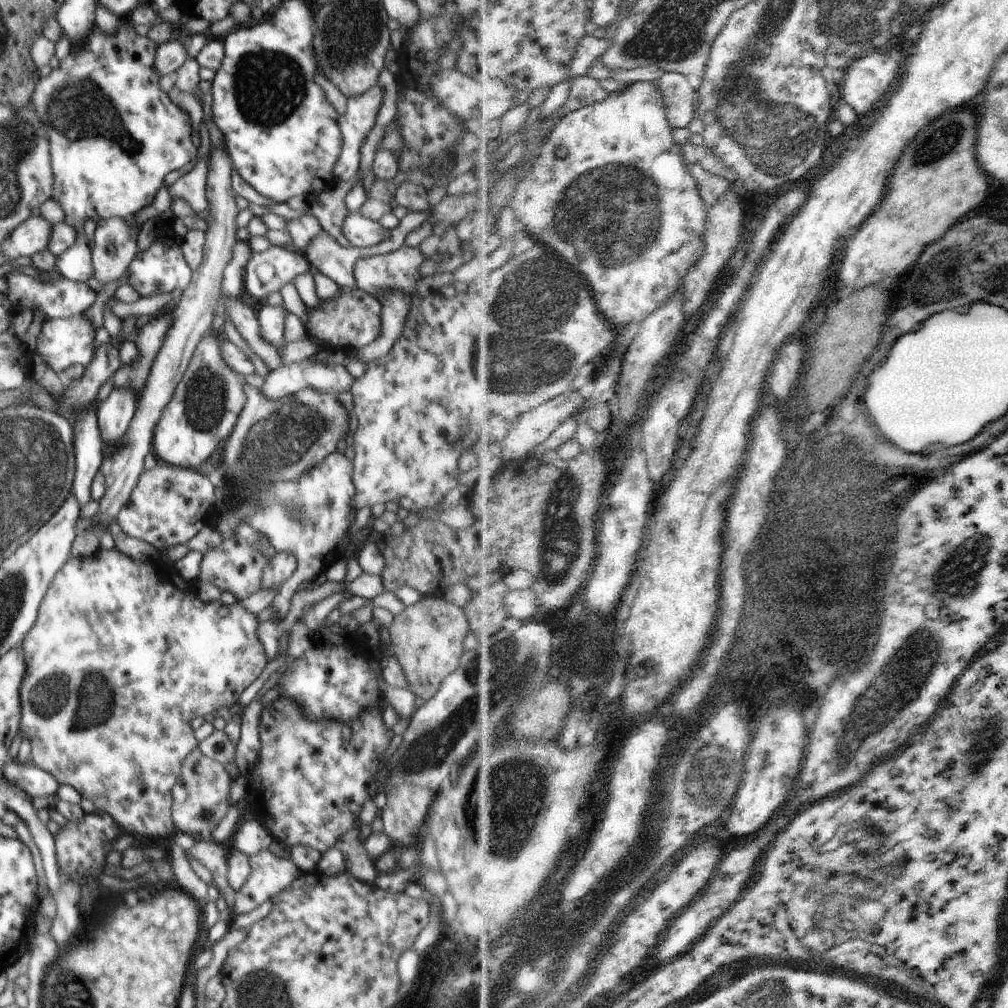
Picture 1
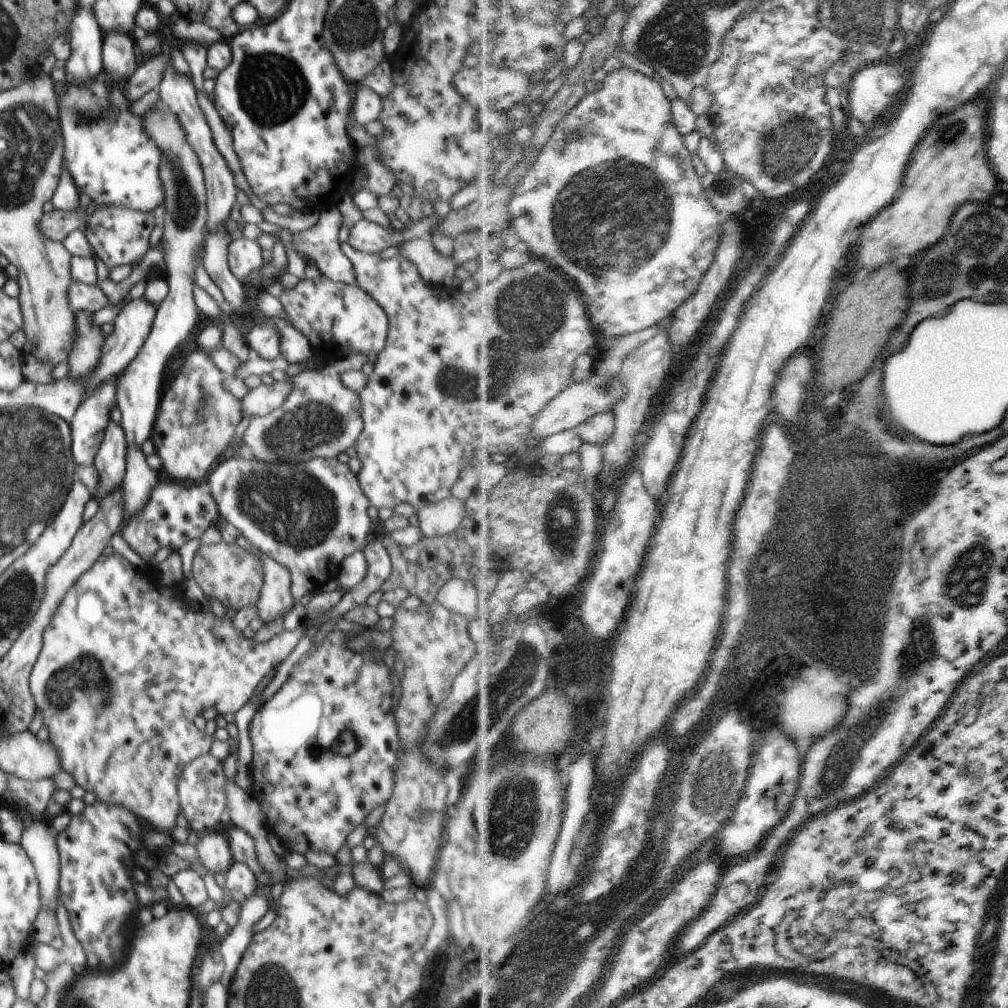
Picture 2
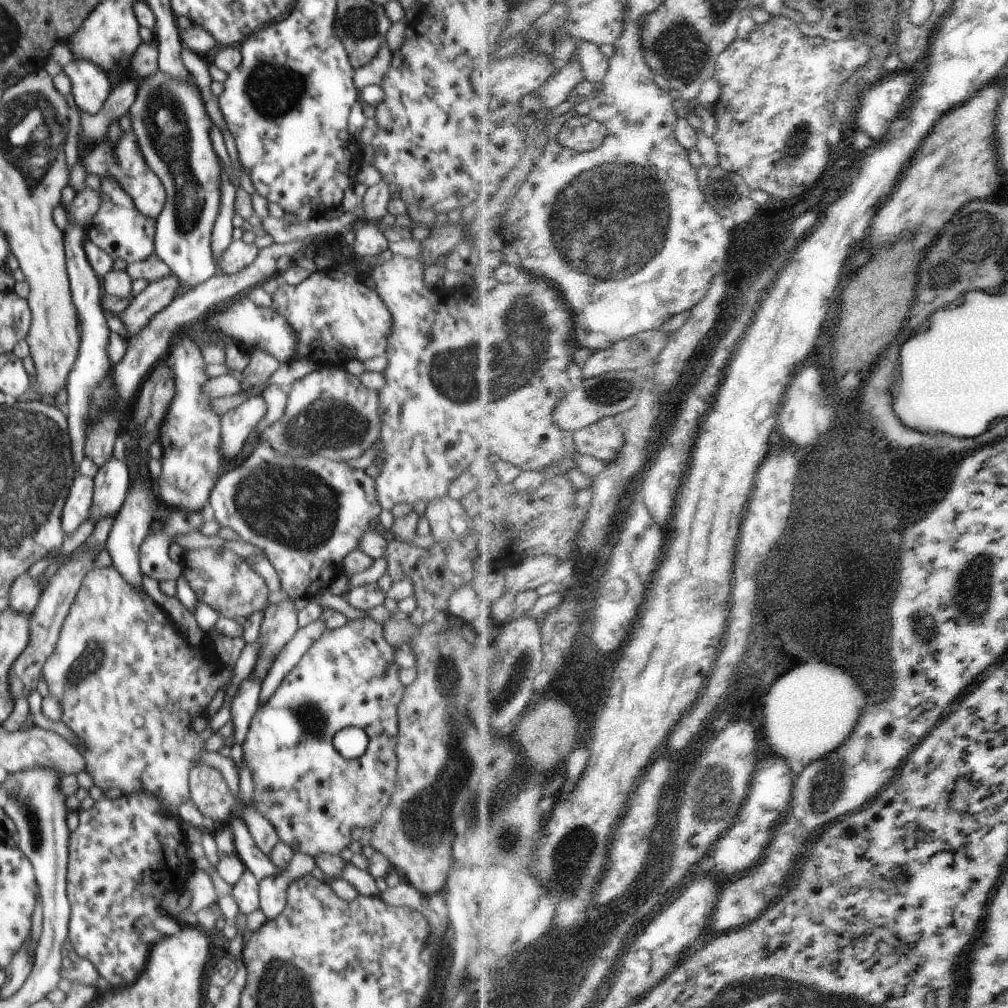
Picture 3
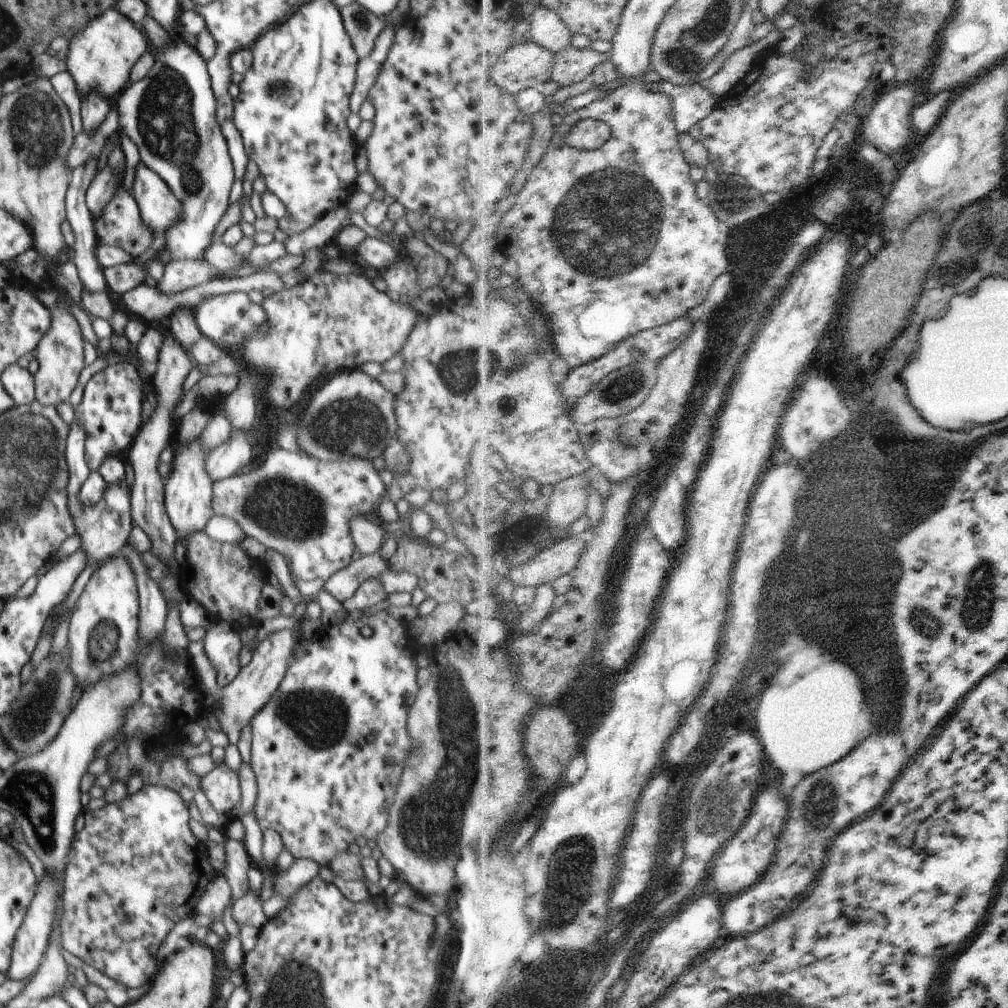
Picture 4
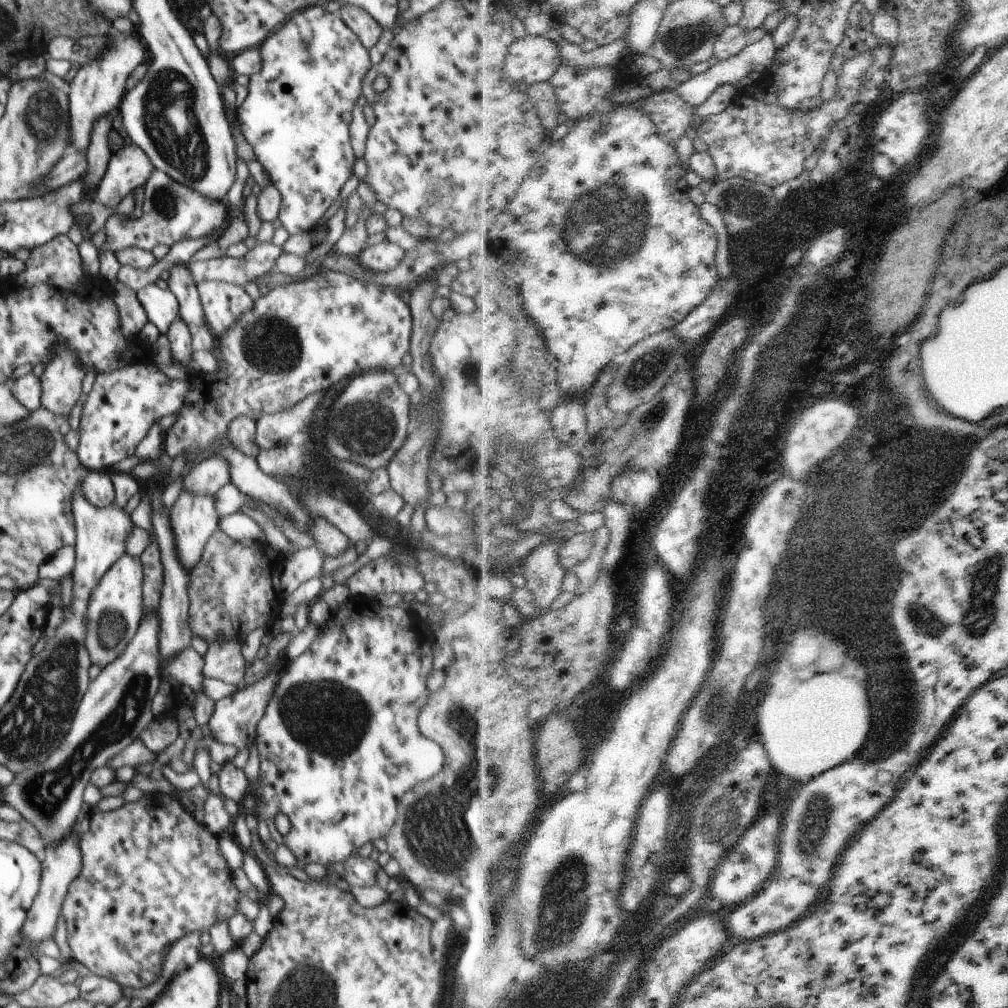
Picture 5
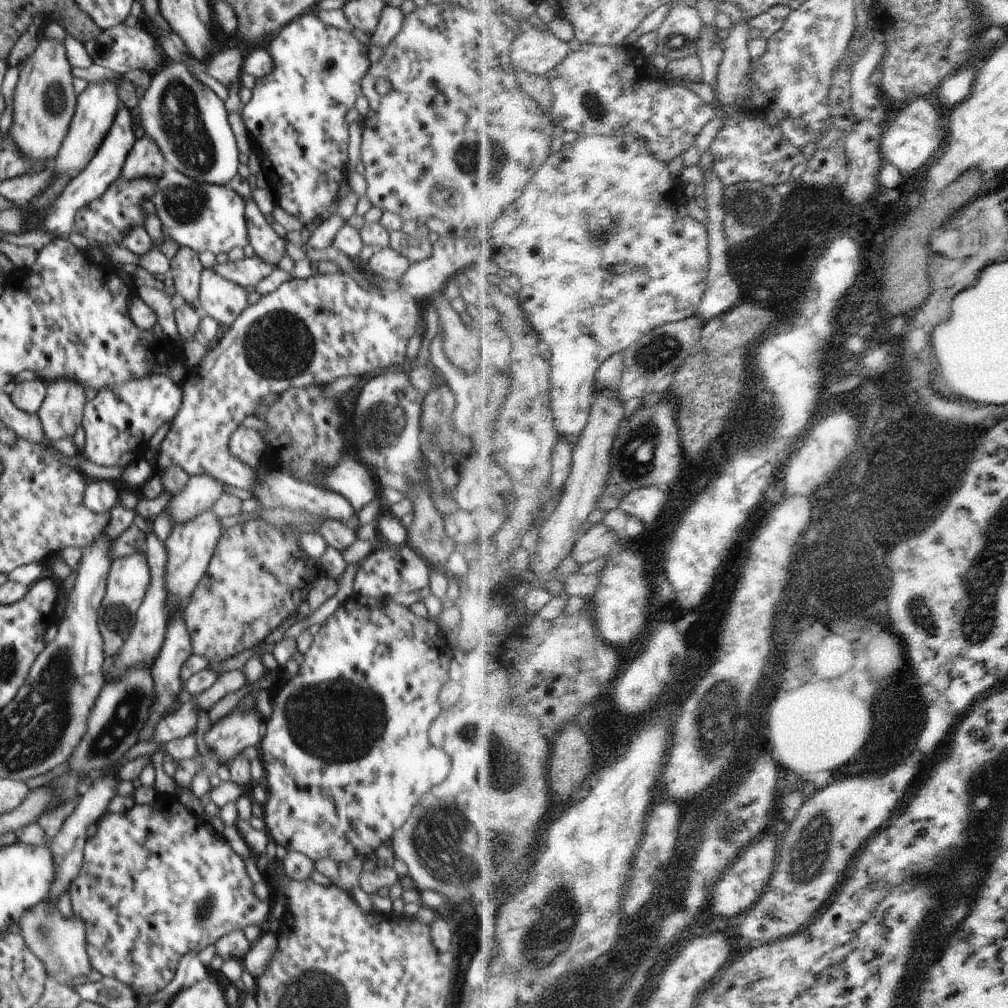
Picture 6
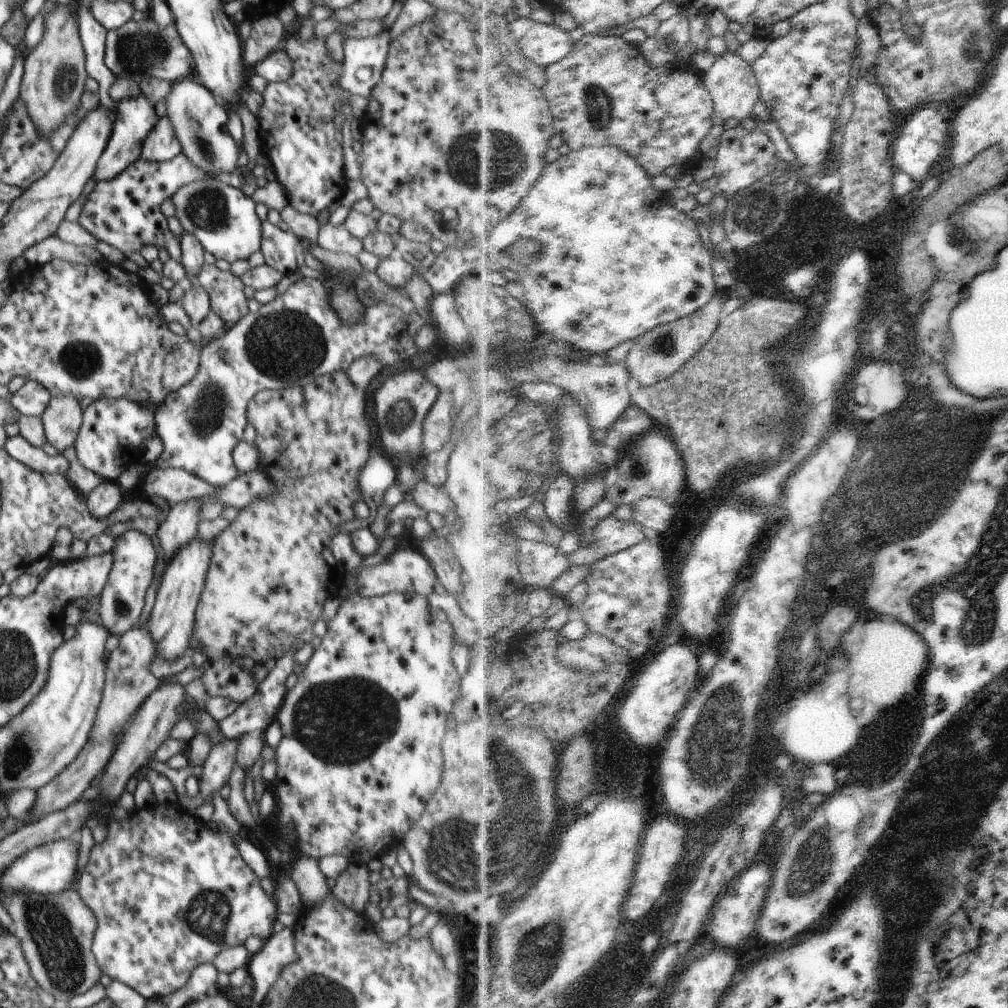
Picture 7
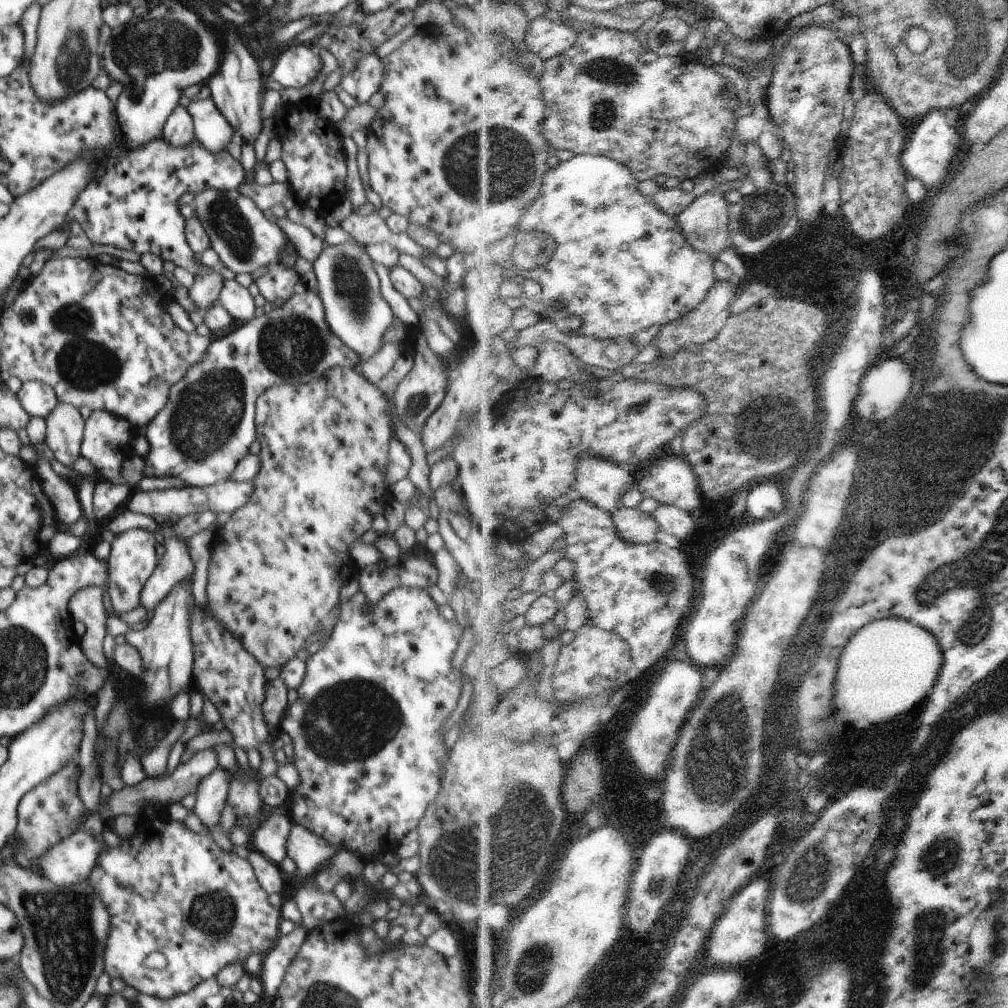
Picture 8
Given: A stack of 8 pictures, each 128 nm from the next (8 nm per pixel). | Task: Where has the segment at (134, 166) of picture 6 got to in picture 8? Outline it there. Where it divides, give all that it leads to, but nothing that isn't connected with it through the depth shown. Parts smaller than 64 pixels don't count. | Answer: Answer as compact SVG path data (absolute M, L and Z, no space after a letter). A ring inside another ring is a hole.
M178 104L163 126L160 135L162 140L166 140L170 146L188 146L196 138L194 136L194 120L186 107Z

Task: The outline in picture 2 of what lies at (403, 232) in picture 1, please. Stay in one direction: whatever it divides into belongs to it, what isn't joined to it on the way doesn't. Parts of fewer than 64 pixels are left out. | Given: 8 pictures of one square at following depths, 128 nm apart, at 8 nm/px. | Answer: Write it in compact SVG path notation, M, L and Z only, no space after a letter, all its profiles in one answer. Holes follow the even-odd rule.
M334 205L330 209L319 212L319 219L312 228L292 235L292 248L307 264L316 264L316 268L326 278L334 282L353 285L357 282L356 272L352 261L342 252L341 243L338 241L338 231L342 227L342 214Z

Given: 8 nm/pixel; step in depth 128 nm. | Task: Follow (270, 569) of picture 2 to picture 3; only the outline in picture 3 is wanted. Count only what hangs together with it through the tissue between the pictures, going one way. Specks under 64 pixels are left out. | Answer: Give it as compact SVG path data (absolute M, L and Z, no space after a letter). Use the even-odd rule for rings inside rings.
M283 598L276 604L268 602L263 611L264 620L257 639L260 644L260 654L251 673L252 678L256 676L260 680L266 678L276 656L286 648L286 644L290 642L299 627L293 600Z

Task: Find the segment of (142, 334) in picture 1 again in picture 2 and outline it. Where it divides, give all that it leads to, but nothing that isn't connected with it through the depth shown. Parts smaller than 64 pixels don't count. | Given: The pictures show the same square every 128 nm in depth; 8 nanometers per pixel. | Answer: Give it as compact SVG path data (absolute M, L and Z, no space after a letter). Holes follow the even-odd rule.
M157 103L143 115L142 124L146 134L162 150L160 178L165 190L165 214L159 223L164 230L160 242L164 242L163 266L169 292L158 305L152 330L148 333L142 350L124 369L124 374L118 376L118 382L116 382L116 405L120 408L120 416L122 416L120 426L126 438L126 472L121 484L122 494L124 494L122 524L124 520L130 520L144 510L144 506L150 500L150 492L158 484L161 475L147 464L141 448L143 443L150 439L154 428L162 397L164 368L174 352L182 346L182 342L188 340L188 335L201 318L201 313L194 303L193 287L194 282L196 283L198 256L202 252L202 246L205 246L204 230L207 225L206 188L202 164L198 154L188 144L186 132L178 122L178 116L170 108Z

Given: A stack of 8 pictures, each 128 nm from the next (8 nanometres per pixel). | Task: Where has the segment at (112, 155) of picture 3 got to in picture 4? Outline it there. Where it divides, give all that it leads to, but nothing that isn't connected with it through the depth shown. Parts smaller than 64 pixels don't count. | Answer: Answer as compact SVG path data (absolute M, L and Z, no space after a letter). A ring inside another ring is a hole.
M142 162L136 166L132 190L140 218L152 228L152 234L164 234L182 216L182 202L174 196L168 184Z

